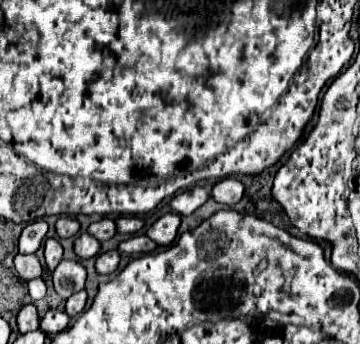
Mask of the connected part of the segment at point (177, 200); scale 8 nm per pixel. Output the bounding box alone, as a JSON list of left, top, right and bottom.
[171,185,209,215]

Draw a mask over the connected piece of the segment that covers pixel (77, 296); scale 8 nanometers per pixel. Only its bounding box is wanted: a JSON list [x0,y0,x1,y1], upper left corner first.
[65,291,87,317]

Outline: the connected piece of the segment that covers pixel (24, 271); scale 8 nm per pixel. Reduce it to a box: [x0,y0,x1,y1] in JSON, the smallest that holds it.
[13,255,41,279]

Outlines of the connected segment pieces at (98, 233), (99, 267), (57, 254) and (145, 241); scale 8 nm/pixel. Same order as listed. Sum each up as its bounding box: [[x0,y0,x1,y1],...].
[[87,217,115,241],[95,251,119,275],[45,239,63,271],[119,235,157,255]]

